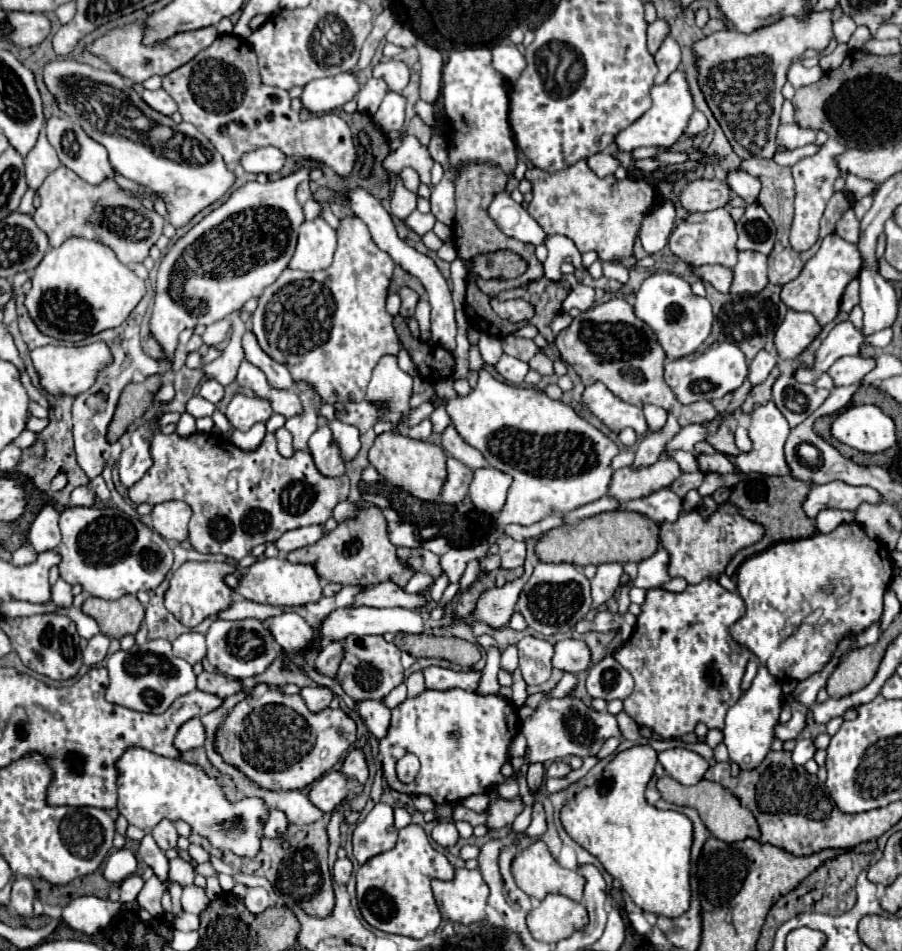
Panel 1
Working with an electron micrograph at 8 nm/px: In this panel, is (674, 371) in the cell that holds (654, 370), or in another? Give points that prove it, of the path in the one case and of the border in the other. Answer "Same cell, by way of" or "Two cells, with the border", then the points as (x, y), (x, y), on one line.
Two cells, with the border (667, 360), (664, 367), (664, 377), (666, 383), (674, 390), (678, 401), (681, 401), (684, 405), (703, 400), (714, 402)

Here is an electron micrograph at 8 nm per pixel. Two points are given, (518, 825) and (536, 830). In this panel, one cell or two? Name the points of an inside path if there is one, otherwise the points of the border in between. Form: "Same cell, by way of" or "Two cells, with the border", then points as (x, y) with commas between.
Two cells, with the border (524, 834), (525, 830), (530, 826), (530, 823), (532, 822), (533, 804)

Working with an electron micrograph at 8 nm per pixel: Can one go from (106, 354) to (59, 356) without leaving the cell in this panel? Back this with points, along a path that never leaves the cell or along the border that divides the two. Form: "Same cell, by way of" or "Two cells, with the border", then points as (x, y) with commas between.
Same cell, by way of (81, 359)

